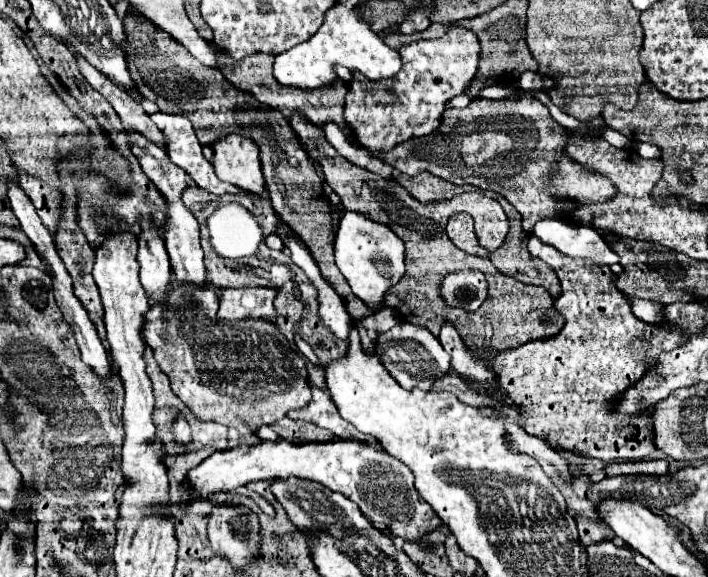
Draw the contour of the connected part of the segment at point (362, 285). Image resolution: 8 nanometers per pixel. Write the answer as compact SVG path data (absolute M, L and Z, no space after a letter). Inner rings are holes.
M345 212L341 218L334 243L335 264L351 286L353 294L365 302L367 308L385 308L385 294L399 282L406 272L405 245L389 228L369 222L357 212Z

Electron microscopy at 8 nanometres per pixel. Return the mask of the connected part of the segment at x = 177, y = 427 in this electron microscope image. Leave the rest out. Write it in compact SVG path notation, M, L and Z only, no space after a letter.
M177 418L177 422L173 422L173 434L181 444L185 444L191 438L191 428L189 424L185 424L183 418Z

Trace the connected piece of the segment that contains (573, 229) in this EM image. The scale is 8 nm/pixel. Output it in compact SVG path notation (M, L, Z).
M541 220L533 234L571 258L587 258L607 266L619 262L619 256L591 226L573 226L563 220Z

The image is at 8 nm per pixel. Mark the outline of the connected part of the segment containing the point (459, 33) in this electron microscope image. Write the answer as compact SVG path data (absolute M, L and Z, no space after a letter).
M453 24L437 40L419 40L419 42L403 44L399 48L399 54L401 54L403 66L391 78L383 78L383 80L373 82L369 78L365 78L361 72L351 70L351 82L347 84L343 122L351 128L351 132L355 136L355 142L365 150L385 154L385 152L393 150L395 146L407 142L409 138L433 134L441 126L445 104L461 92L461 84L471 84L473 82L473 78L477 74L477 68L479 68L481 46L479 46L479 38L473 30Z

